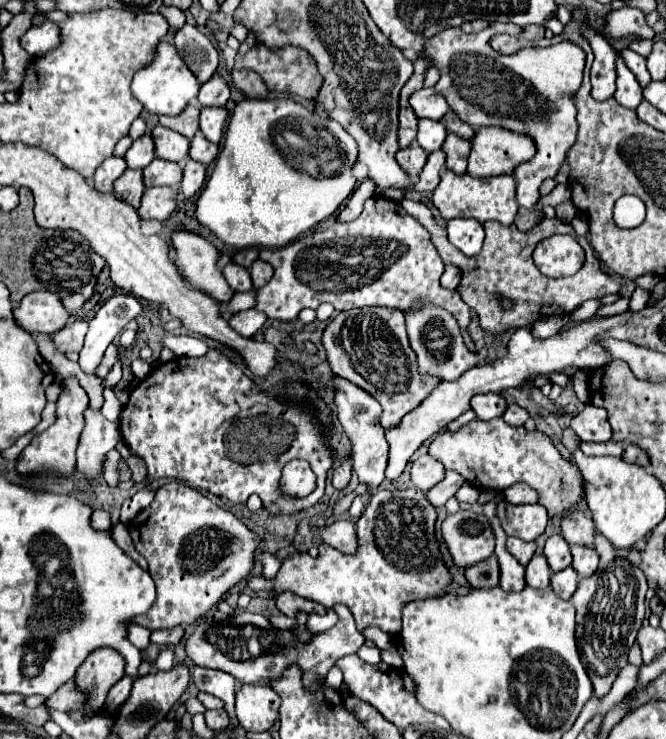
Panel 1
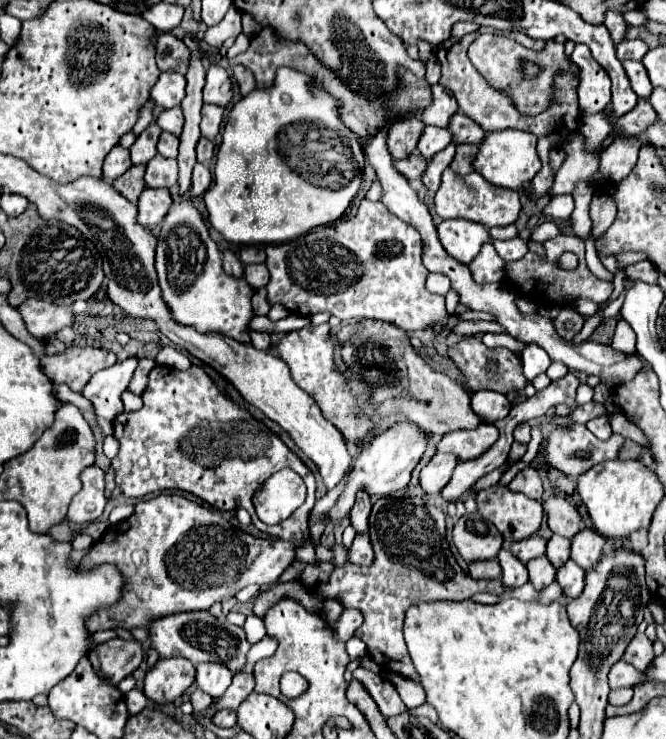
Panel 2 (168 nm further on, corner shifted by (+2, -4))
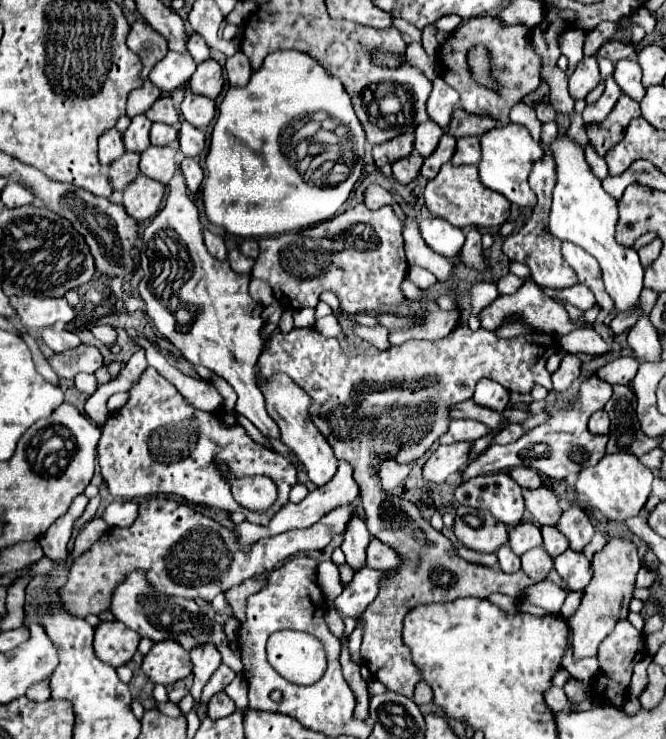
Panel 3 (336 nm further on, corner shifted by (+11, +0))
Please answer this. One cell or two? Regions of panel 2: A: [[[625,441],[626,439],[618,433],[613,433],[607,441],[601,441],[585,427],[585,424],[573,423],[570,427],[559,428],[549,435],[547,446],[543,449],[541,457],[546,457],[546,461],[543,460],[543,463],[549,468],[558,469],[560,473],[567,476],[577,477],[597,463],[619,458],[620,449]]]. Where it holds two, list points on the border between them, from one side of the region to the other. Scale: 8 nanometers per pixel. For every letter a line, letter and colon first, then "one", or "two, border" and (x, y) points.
A: one

